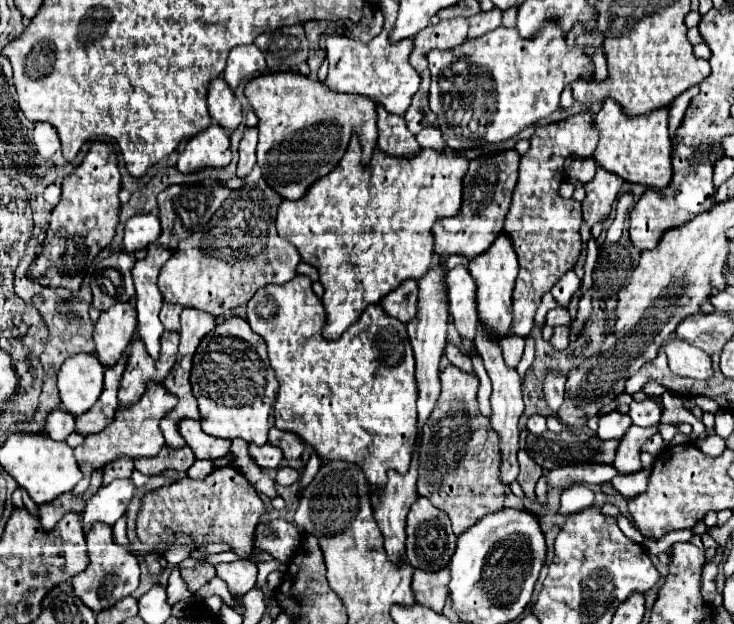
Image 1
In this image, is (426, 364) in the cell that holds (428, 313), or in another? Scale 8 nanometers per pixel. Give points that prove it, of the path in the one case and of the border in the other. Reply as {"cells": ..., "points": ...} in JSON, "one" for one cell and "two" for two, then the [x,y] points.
{"cells":"one","points":[[430,338]]}

